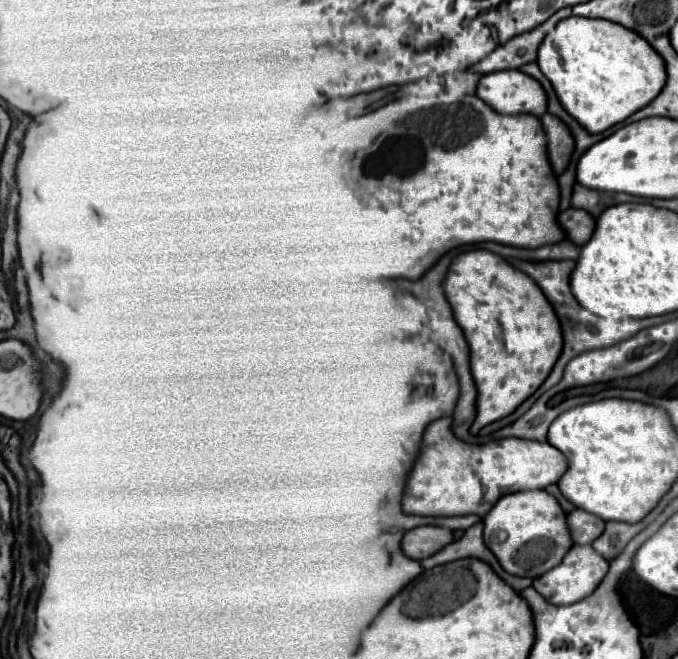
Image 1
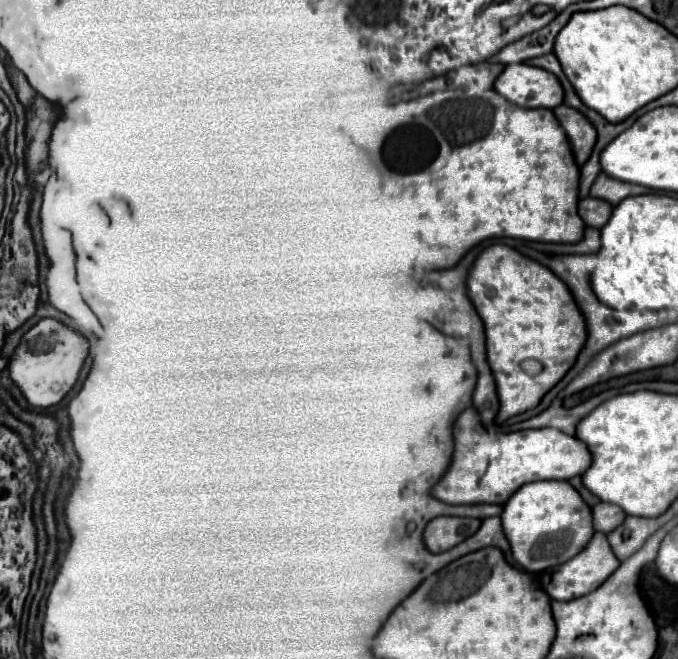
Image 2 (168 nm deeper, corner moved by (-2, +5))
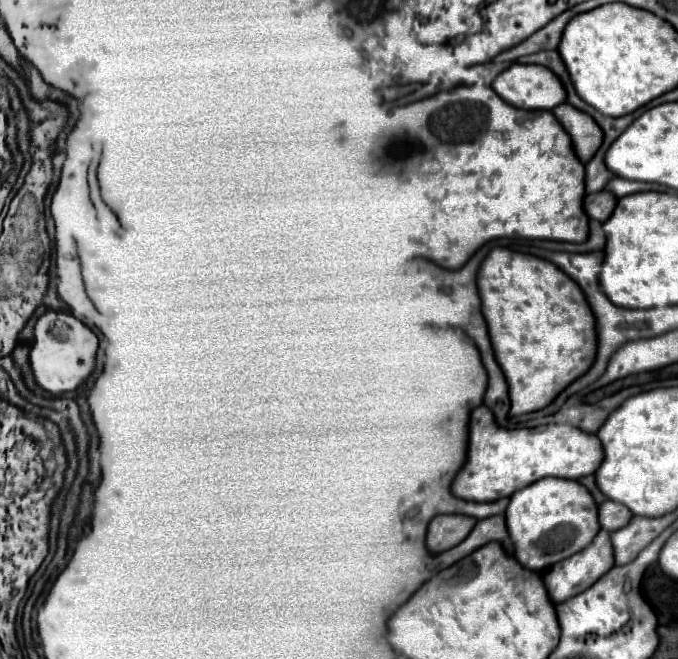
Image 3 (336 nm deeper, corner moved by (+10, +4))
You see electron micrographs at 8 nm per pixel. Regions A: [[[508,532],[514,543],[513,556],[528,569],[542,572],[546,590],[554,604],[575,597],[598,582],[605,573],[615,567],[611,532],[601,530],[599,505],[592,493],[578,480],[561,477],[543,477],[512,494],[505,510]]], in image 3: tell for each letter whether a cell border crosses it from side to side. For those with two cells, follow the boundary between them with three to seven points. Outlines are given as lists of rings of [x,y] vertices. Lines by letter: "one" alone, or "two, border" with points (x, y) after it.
A: two, border (600, 529), (582, 550), (551, 564), (541, 571)

